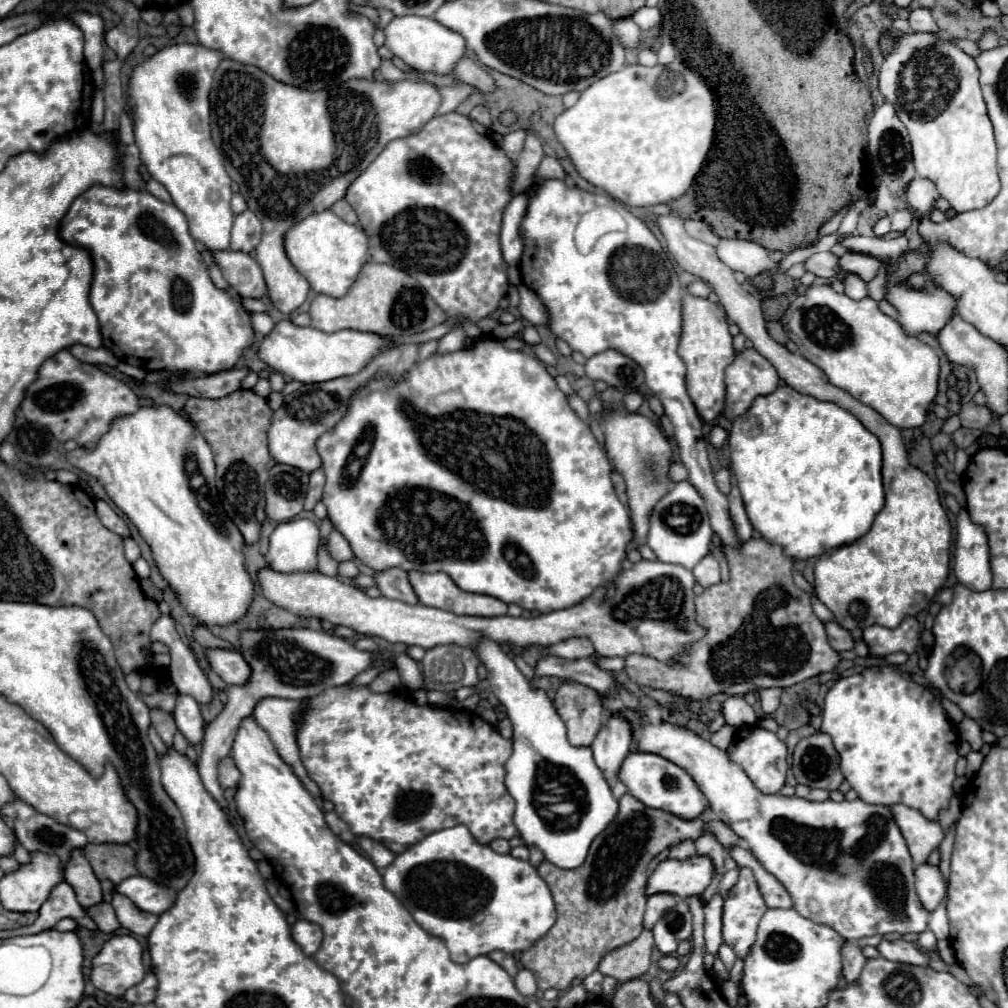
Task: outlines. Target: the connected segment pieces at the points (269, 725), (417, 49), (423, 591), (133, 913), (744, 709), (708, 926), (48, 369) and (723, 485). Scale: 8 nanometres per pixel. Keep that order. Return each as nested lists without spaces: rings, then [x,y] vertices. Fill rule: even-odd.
[[[265,697],[255,705],[253,715],[255,715],[257,723],[269,733],[269,739],[273,741],[277,753],[293,767],[293,771],[303,781],[303,785],[315,797],[319,797],[321,793],[317,793],[317,785],[313,785],[313,781],[309,781],[309,777],[305,777],[305,769],[301,769],[297,741],[293,737],[293,733],[297,733],[297,717],[301,715],[301,709],[303,709],[301,701]]]
[[[397,15],[393,17],[385,33],[385,47],[399,59],[403,59],[409,67],[421,69],[421,71],[435,71],[435,73],[453,73],[455,63],[465,55],[465,41],[459,33],[453,33],[433,17],[421,17],[421,15]]]
[[[409,571],[409,581],[423,605],[437,607],[451,611],[455,615],[475,615],[475,617],[499,617],[507,613],[507,603],[501,599],[467,593],[461,591],[453,579],[443,573],[423,573],[423,571]]]
[[[113,893],[111,905],[115,909],[115,915],[117,915],[119,923],[137,937],[147,937],[151,933],[151,929],[155,927],[157,919],[159,919],[153,913],[141,911],[129,897],[125,897],[121,893]]]
[[[729,697],[723,703],[723,717],[729,725],[733,725],[737,729],[751,727],[751,725],[757,723],[755,709],[743,697]]]
[[[713,895],[713,899],[705,905],[705,969],[713,977],[713,961],[717,955],[721,939],[721,911],[723,911],[723,897]]]
[[[69,349],[55,353],[39,367],[37,379],[27,387],[19,405],[21,413],[29,421],[49,427],[49,431],[59,441],[75,439],[81,447],[87,449],[95,447],[115,417],[133,413],[137,407],[139,399],[127,383],[107,375],[97,365],[85,365],[83,361],[77,361]]]
[[[721,469],[719,473],[715,473],[715,483],[717,483],[719,491],[727,495],[731,491],[731,473],[729,473],[729,469]]]

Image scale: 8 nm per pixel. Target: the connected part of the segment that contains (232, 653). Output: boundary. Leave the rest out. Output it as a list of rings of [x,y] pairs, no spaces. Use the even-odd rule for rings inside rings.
[[[207,649],[207,661],[227,685],[243,685],[249,679],[249,665],[235,649]]]

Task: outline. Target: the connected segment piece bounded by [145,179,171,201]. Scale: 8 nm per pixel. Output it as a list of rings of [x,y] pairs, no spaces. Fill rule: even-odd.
[[[149,179],[149,181],[147,181],[147,185],[145,185],[145,189],[147,189],[151,195],[159,197],[161,201],[171,201],[171,197],[169,197],[167,189],[165,189],[159,181],[155,181],[155,179]]]

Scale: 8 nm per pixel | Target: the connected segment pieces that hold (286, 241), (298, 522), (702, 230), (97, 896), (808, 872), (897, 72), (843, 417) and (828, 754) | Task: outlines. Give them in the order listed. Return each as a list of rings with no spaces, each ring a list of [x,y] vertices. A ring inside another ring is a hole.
[[[333,211],[311,213],[283,233],[283,247],[293,267],[309,281],[315,293],[329,297],[343,297],[353,285],[353,277],[361,271],[361,265],[369,261],[367,237],[361,227],[349,225],[339,219]]]
[[[295,519],[279,523],[269,537],[265,561],[281,573],[317,571],[319,527],[311,519]]]
[[[685,221],[685,229],[687,229],[687,233],[689,233],[691,237],[695,237],[695,239],[699,239],[699,241],[705,241],[705,243],[709,243],[709,245],[717,245],[717,241],[719,241],[719,237],[713,235],[711,227],[705,225],[703,221]]]
[[[73,849],[69,863],[65,867],[65,881],[75,889],[77,901],[81,907],[95,905],[97,901],[103,901],[99,879],[95,877],[83,849]]]
[[[599,693],[603,707],[613,715],[623,715],[633,729],[633,743],[635,749],[641,753],[655,753],[677,767],[685,769],[705,797],[711,803],[713,815],[725,821],[747,845],[747,849],[761,861],[761,865],[775,875],[793,899],[793,907],[803,917],[811,919],[813,923],[827,925],[835,929],[845,939],[861,939],[869,935],[885,935],[885,933],[921,933],[927,929],[929,911],[921,905],[915,893],[915,865],[909,855],[907,843],[897,827],[889,807],[885,805],[871,805],[863,803],[863,799],[855,801],[841,801],[835,803],[827,801],[805,801],[799,797],[783,797],[783,795],[763,795],[745,775],[745,771],[733,763],[727,751],[721,751],[711,741],[703,739],[701,735],[689,731],[687,727],[673,725],[669,721],[653,723],[649,715],[639,709],[613,709],[609,705],[609,695]]]
[[[907,33],[881,65],[879,91],[893,103],[909,131],[919,177],[929,177],[957,213],[981,209],[993,201],[999,193],[997,149],[973,57],[939,37]]]
[[[777,387],[773,393],[769,393],[769,397],[759,397],[757,403],[753,403],[753,407],[745,415],[735,419],[731,433],[729,433],[729,449],[731,449],[731,471],[737,477],[737,487],[741,491],[741,497],[743,497],[743,503],[747,509],[747,517],[749,517],[753,529],[765,541],[769,541],[773,545],[781,545],[783,551],[787,553],[787,557],[791,557],[791,559],[819,557],[821,553],[825,553],[829,549],[857,541],[859,537],[863,537],[869,531],[869,525],[873,523],[875,515],[883,507],[885,493],[883,493],[883,483],[881,483],[881,443],[849,411],[841,409],[835,403],[817,401],[817,399],[797,393],[795,389],[789,389],[789,387]]]
[[[815,733],[801,739],[793,751],[793,777],[811,789],[833,791],[843,783],[839,753],[827,733]]]

